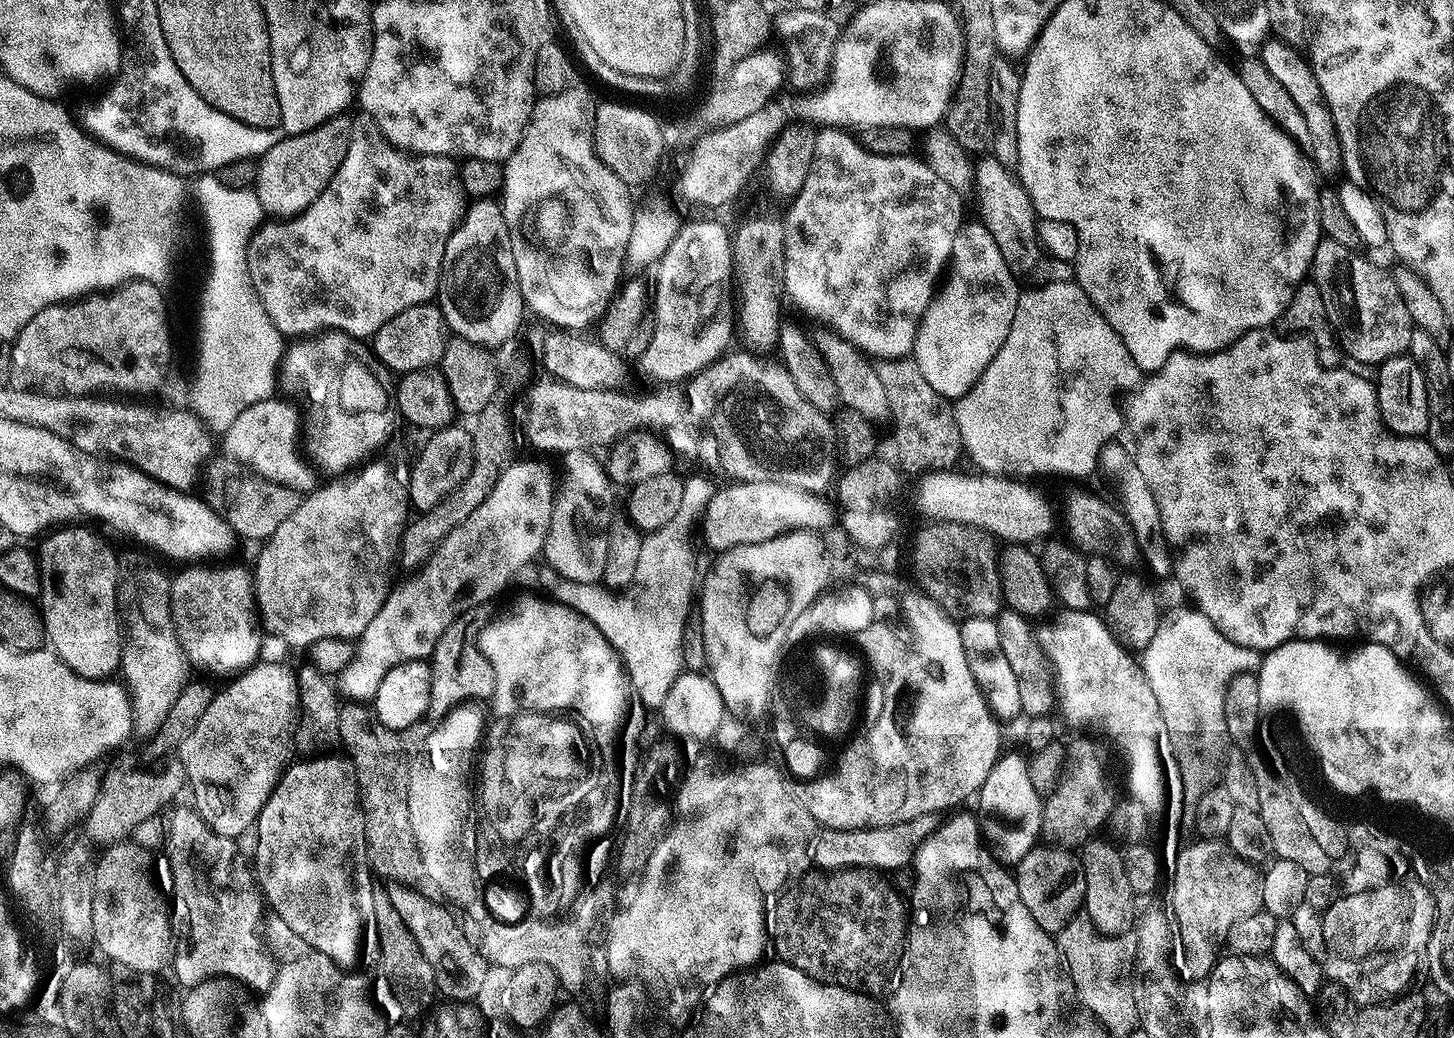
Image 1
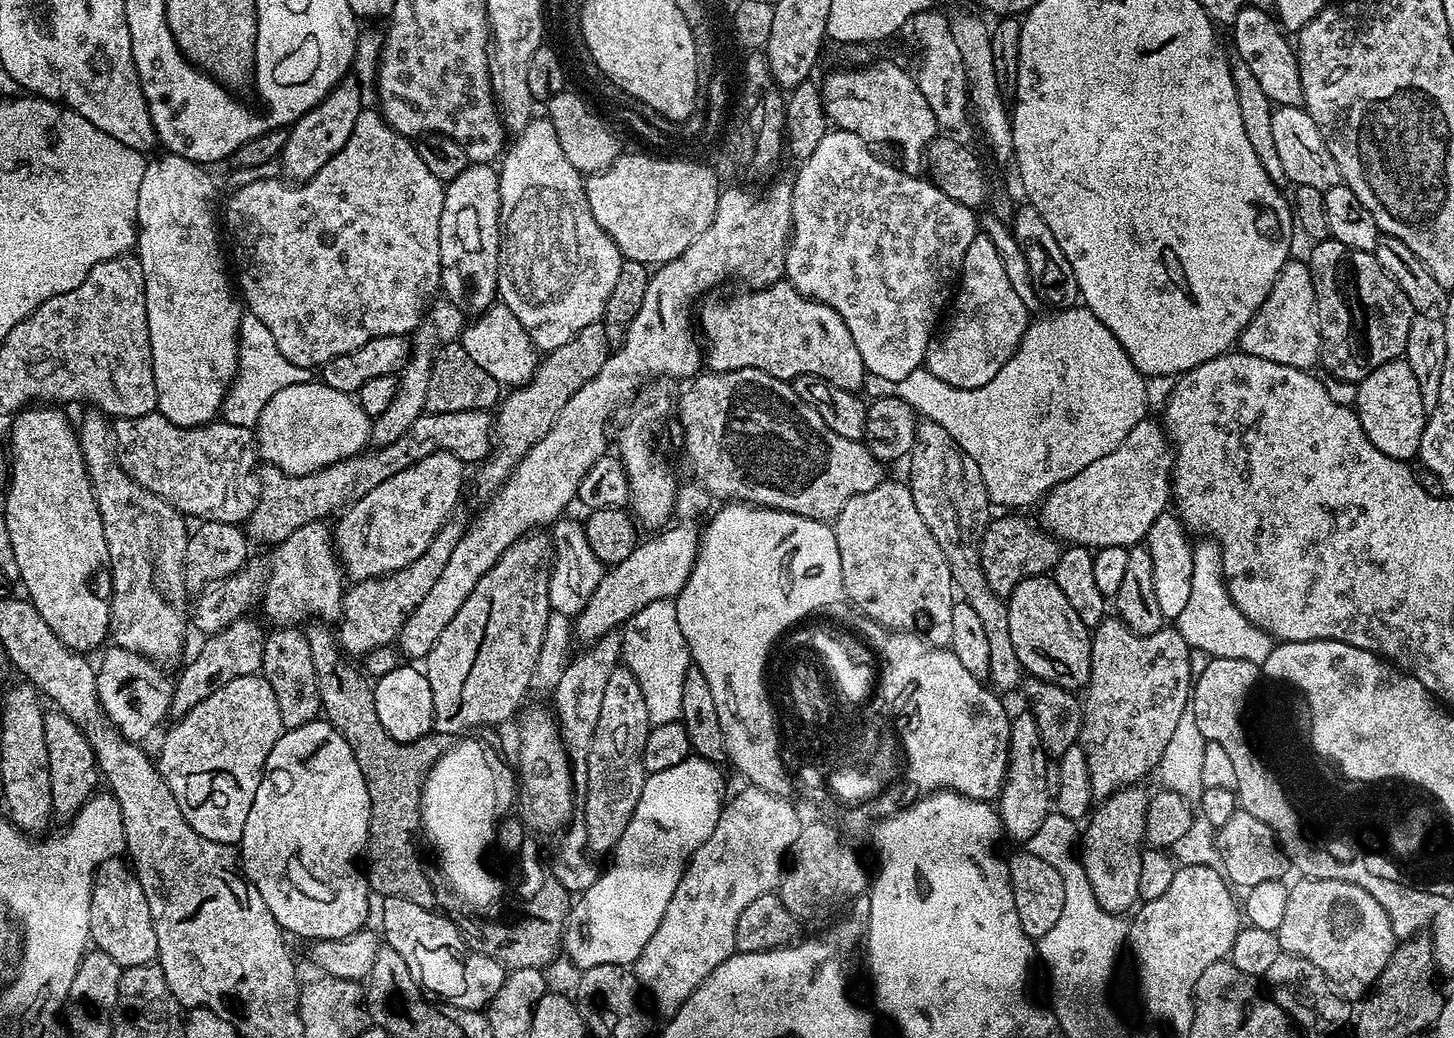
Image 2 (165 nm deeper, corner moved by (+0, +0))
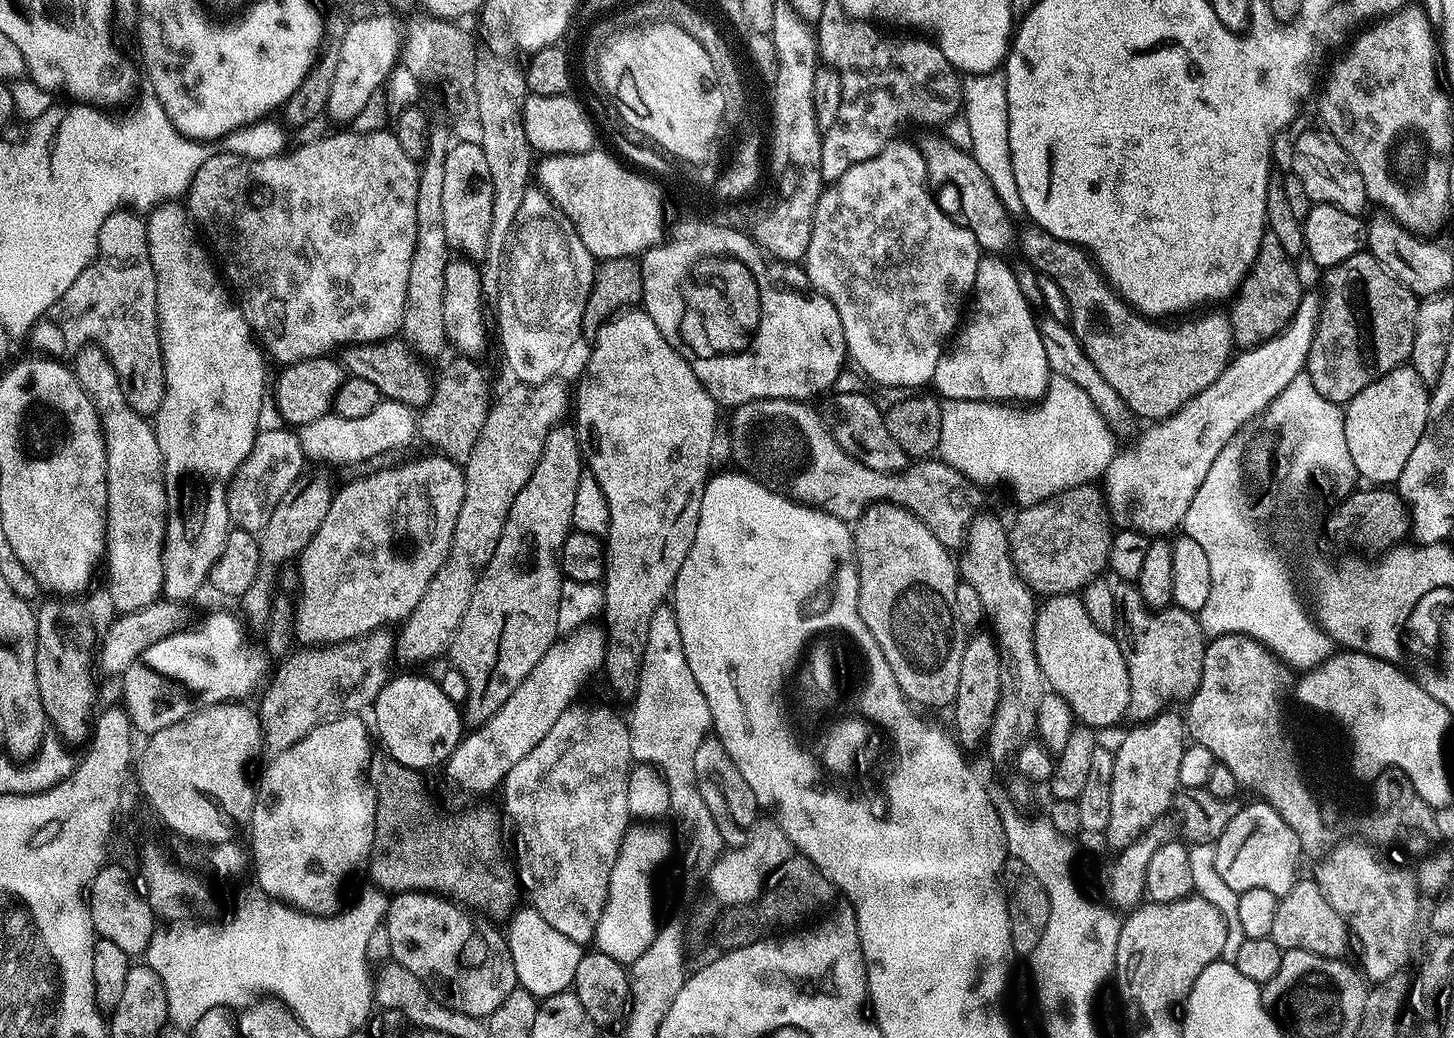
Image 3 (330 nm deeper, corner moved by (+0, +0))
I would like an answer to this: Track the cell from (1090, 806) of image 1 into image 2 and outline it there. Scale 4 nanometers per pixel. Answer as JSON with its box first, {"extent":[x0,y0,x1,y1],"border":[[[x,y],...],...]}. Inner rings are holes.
{"extent":[1078,618,1194,798],"border":[[[1106,618],[1101,622],[1100,627],[1095,629],[1092,636],[1092,678],[1088,681],[1086,688],[1088,697],[1083,697],[1082,707],[1084,709],[1084,725],[1080,731],[1078,741],[1082,751],[1088,756],[1088,773],[1092,775],[1092,794],[1096,798],[1107,798],[1120,791],[1122,788],[1137,785],[1140,779],[1148,771],[1155,769],[1159,765],[1162,754],[1166,750],[1166,742],[1170,742],[1170,734],[1174,734],[1175,727],[1182,718],[1184,712],[1189,711],[1190,697],[1194,689],[1194,670],[1192,674],[1192,660],[1190,657],[1188,643],[1182,638],[1182,634],[1175,626],[1165,626],[1159,628],[1154,634],[1149,636],[1139,636],[1132,632],[1119,620],[1119,618]]]}

